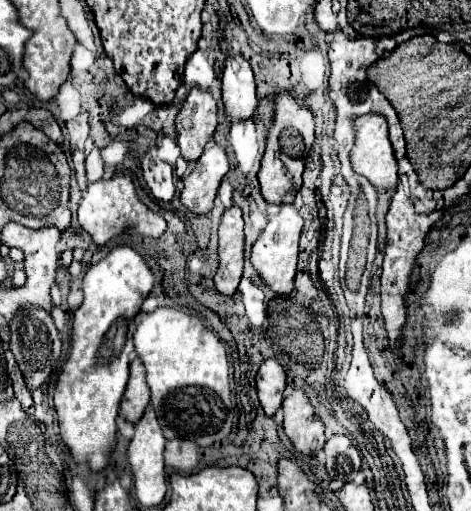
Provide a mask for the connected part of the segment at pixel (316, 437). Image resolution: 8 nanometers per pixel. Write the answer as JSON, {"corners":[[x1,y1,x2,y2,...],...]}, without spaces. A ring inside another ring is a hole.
{"corners":[[294,389,282,403,284,407,284,431,296,451,306,455,316,455,324,439,324,423,316,415,308,395,302,389]]}

